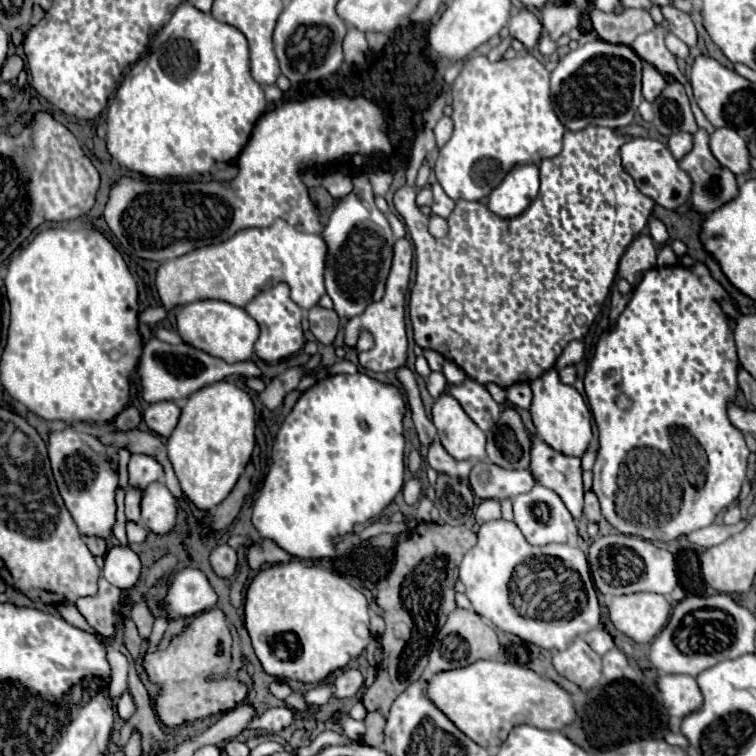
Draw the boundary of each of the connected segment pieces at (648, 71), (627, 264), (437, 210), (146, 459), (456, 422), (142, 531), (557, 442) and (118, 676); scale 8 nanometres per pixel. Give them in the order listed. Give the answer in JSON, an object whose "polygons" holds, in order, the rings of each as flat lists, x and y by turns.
{"polygons":[[[645,62,645,76,643,76,643,98,653,102,663,90,665,90,667,82,665,76,651,64]],[[639,234,625,250,625,254,619,262,617,278,625,278,631,286,637,286,641,274,655,266,655,258,657,258,657,248,655,248,651,236]],[[433,182,433,184,431,184,431,190,433,190,433,196,435,196,435,200,433,200,433,206,431,206,433,214,447,218,447,216,453,212,453,208,455,208,455,202,453,202,449,196,445,196,445,192,443,192,441,184]],[[133,454,129,460,129,486,147,488,151,482,165,478,163,466,149,454]],[[441,394,433,402,433,424,443,448,455,460,485,460,485,434,465,414,451,394]],[[126,522,126,533,129,542,143,542,147,538,147,528,139,522]],[[551,368,549,372,545,372,537,380,533,380,531,390,533,390,533,402,531,402,529,412,531,412,539,438,545,444,549,444,553,450,557,450,565,456,581,458,593,438,591,412,587,408,585,400,581,398,581,394,573,386,565,386,559,382,555,368]],[[107,644,107,660,111,666,111,682,109,690,111,696,119,696,127,690,127,658,115,648,113,644]]]}

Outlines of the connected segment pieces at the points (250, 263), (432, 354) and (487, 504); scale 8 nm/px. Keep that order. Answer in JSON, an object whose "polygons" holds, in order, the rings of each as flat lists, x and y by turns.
{"polygons":[[[277,218,269,228,239,230,221,244,195,248,189,254,167,260,159,266,155,284,163,306,175,308,207,298,245,306,265,288,277,282,287,282,291,288,291,300,309,310,325,294,325,258,327,242,319,234,297,230,297,226]],[[425,349,423,355,426,358,432,371,442,371,445,358,443,358,441,354,435,352,434,350]],[[483,500,475,510,475,520,479,524,483,524,487,520,497,520,497,518,501,518,501,502,499,500]]]}

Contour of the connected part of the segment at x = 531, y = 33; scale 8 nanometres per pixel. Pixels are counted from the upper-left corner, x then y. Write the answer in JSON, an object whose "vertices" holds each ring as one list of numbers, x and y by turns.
{"vertices":[[527,8,515,12,509,20,509,34,515,40,519,40,525,48,535,48,535,44,541,36,541,30,543,28,541,28,537,16]]}

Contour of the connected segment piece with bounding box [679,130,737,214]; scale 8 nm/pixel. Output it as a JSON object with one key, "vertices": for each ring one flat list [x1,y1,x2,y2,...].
{"vertices":[[699,130,693,134,693,148,691,152,679,162,681,170,685,170,691,180,693,180,693,196,689,198,689,204,693,206,693,210,701,212,701,214,707,214,707,212,713,212,717,210,721,204,729,202,733,196,737,196,737,180,735,180,735,174,727,168,723,168,715,156,711,154,709,150,709,134,705,130]]}

